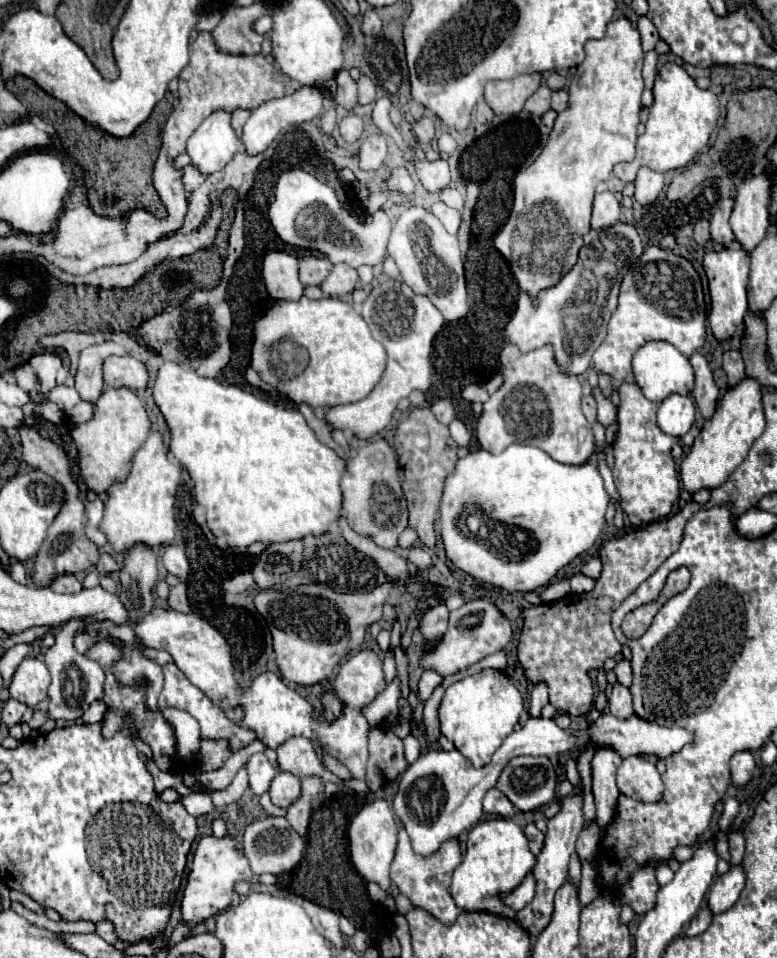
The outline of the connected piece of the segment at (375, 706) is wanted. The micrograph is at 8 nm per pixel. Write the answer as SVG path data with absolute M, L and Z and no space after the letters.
M396 677L368 707L364 707L364 717L372 725L380 725L382 721L390 721L398 715L398 697L400 697L400 679Z

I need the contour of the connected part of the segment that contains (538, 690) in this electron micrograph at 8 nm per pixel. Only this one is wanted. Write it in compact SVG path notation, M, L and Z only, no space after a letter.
M546 683L534 685L534 689L530 693L530 709L528 709L528 715L530 717L540 717L540 711L542 711L542 707L546 703L548 703L548 687L546 687Z

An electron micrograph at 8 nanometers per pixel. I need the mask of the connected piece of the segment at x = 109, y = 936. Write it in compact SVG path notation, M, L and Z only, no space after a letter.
M98 921L96 923L96 933L106 941L118 941L118 935L116 935L114 925L110 921Z

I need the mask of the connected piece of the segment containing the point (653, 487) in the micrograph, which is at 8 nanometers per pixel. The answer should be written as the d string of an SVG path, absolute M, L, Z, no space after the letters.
M622 383L618 407L618 435L614 441L614 483L620 493L620 507L636 529L666 517L680 495L680 479L672 459L672 447L678 437L666 435L656 423L656 405L644 397L636 383Z

